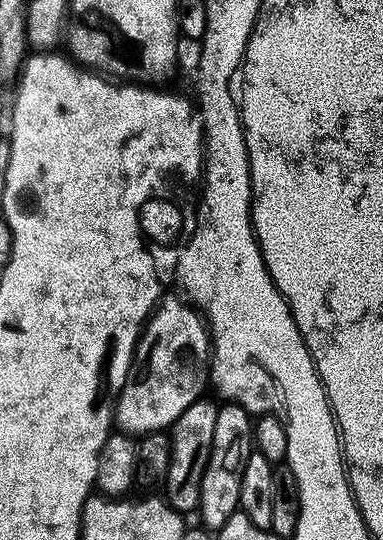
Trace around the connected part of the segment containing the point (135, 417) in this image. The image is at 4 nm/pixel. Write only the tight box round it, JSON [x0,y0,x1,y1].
[116,294,212,438]

